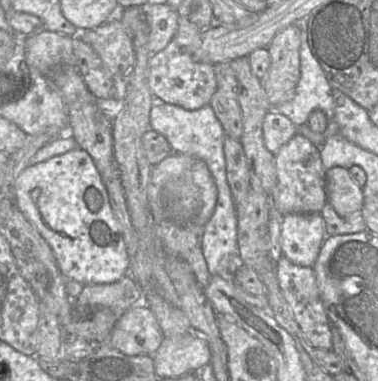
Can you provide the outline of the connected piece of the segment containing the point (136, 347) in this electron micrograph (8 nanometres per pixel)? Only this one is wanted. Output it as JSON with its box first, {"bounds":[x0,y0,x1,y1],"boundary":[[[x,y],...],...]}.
{"bounds":[110,302,163,356],"boundary":[[[141,302],[127,310],[115,325],[110,345],[129,356],[152,356],[163,340],[153,311]]]}

